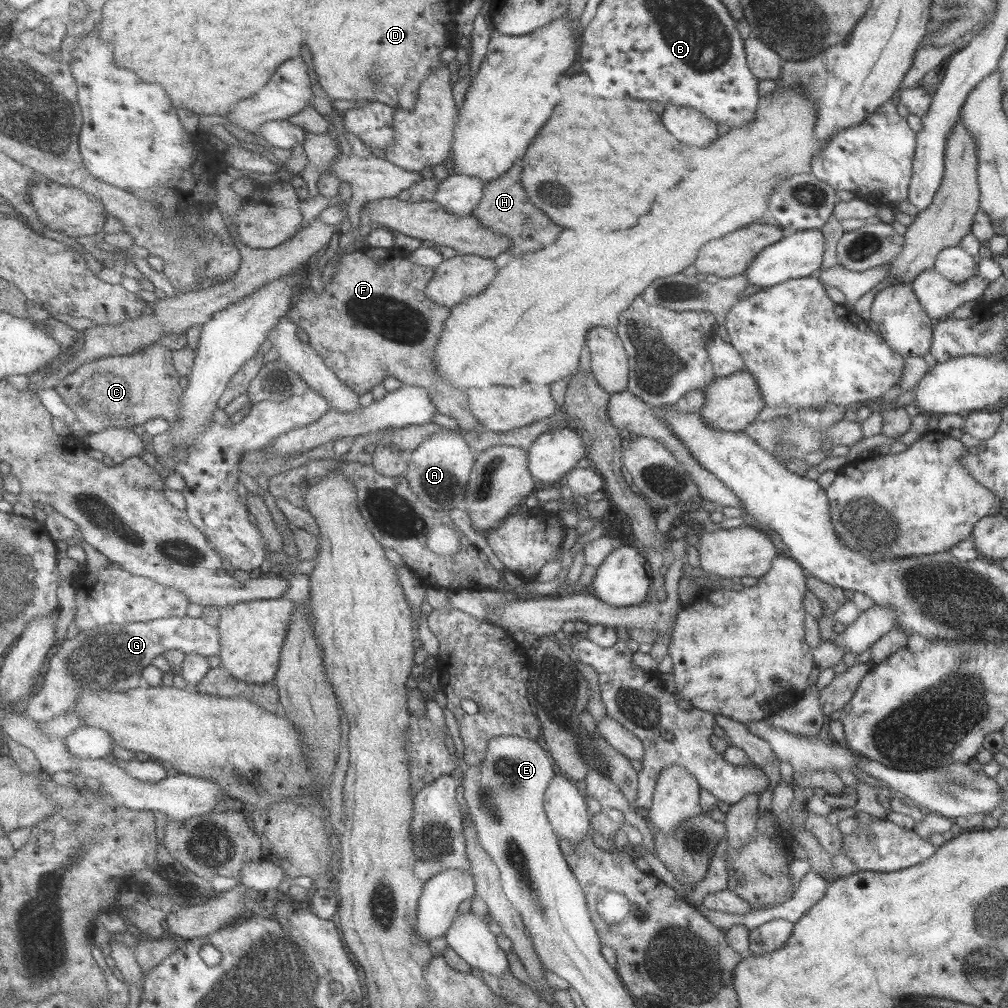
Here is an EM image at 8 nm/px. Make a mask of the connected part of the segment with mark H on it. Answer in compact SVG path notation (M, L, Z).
M517 162L508 173L500 176L496 181L488 182L484 197L473 212L485 226L512 238L513 246L509 251L517 257L545 249L557 242L557 238L563 230L544 210L541 210L541 207L532 201L522 176L524 176L523 164Z

